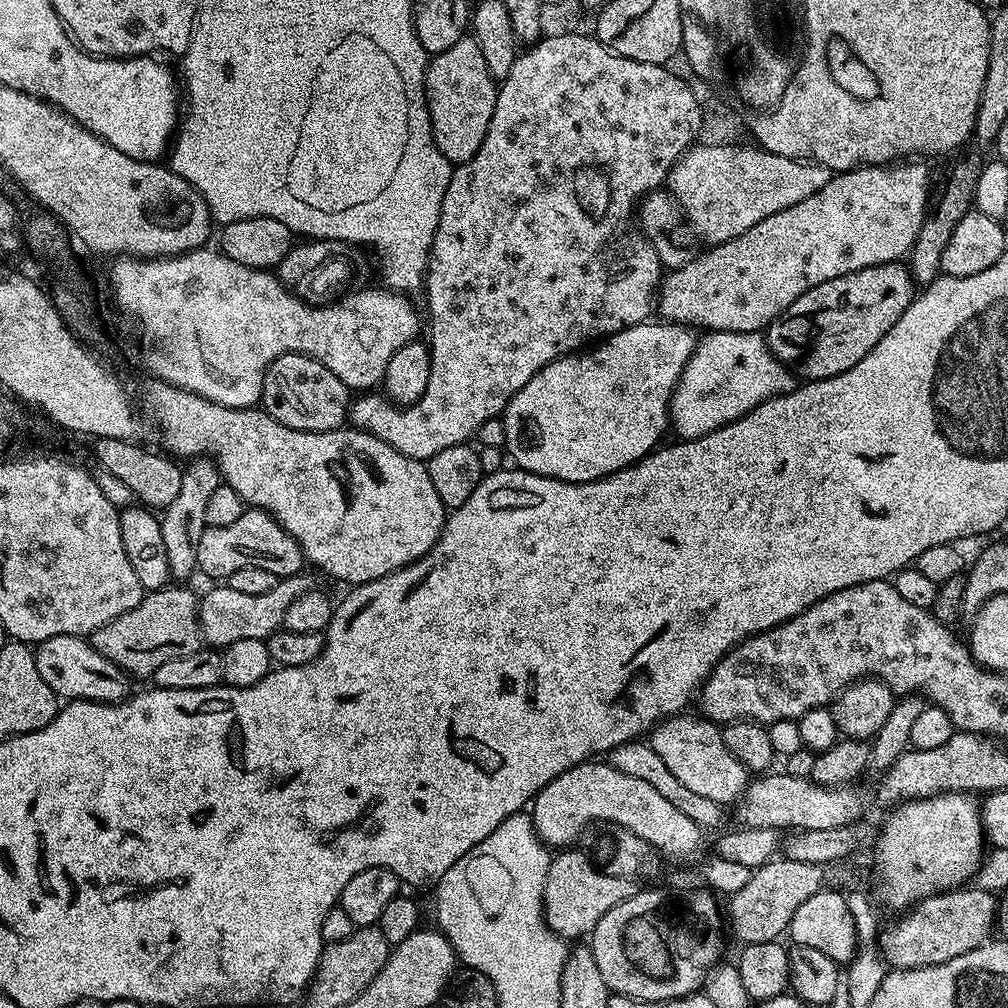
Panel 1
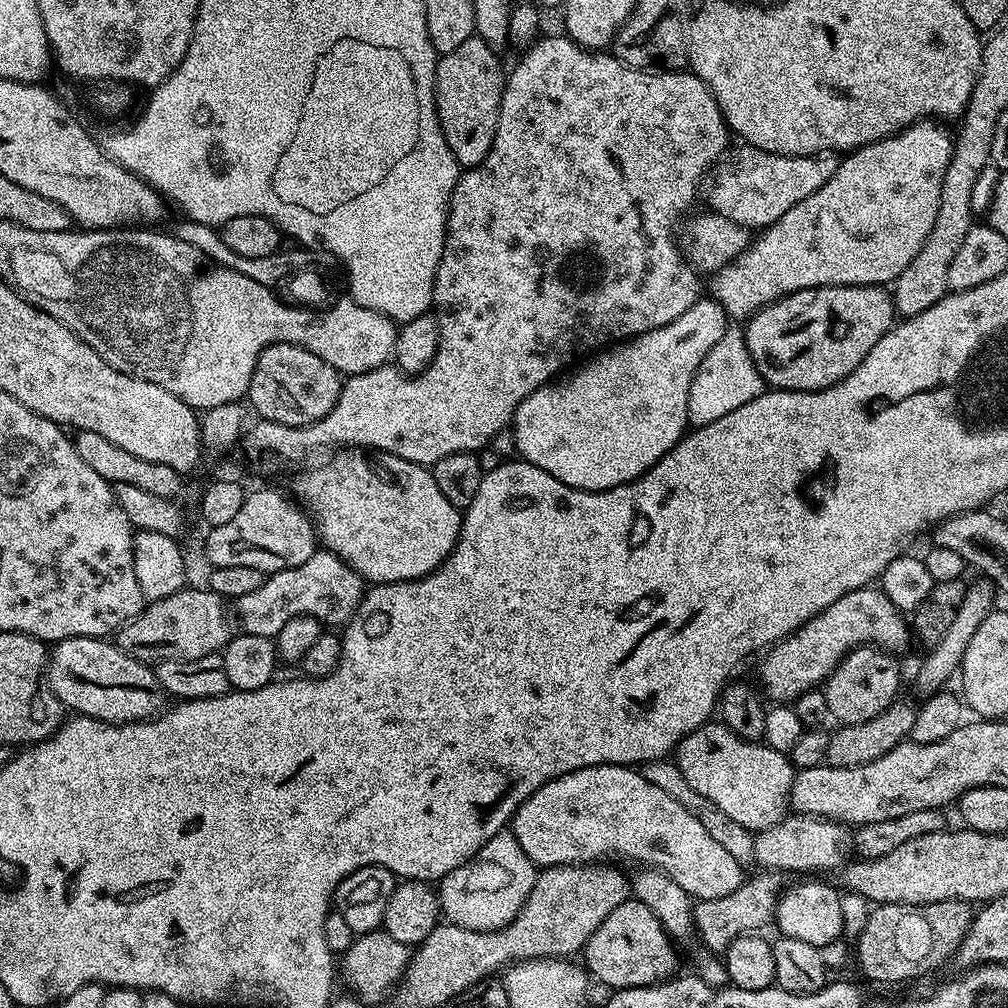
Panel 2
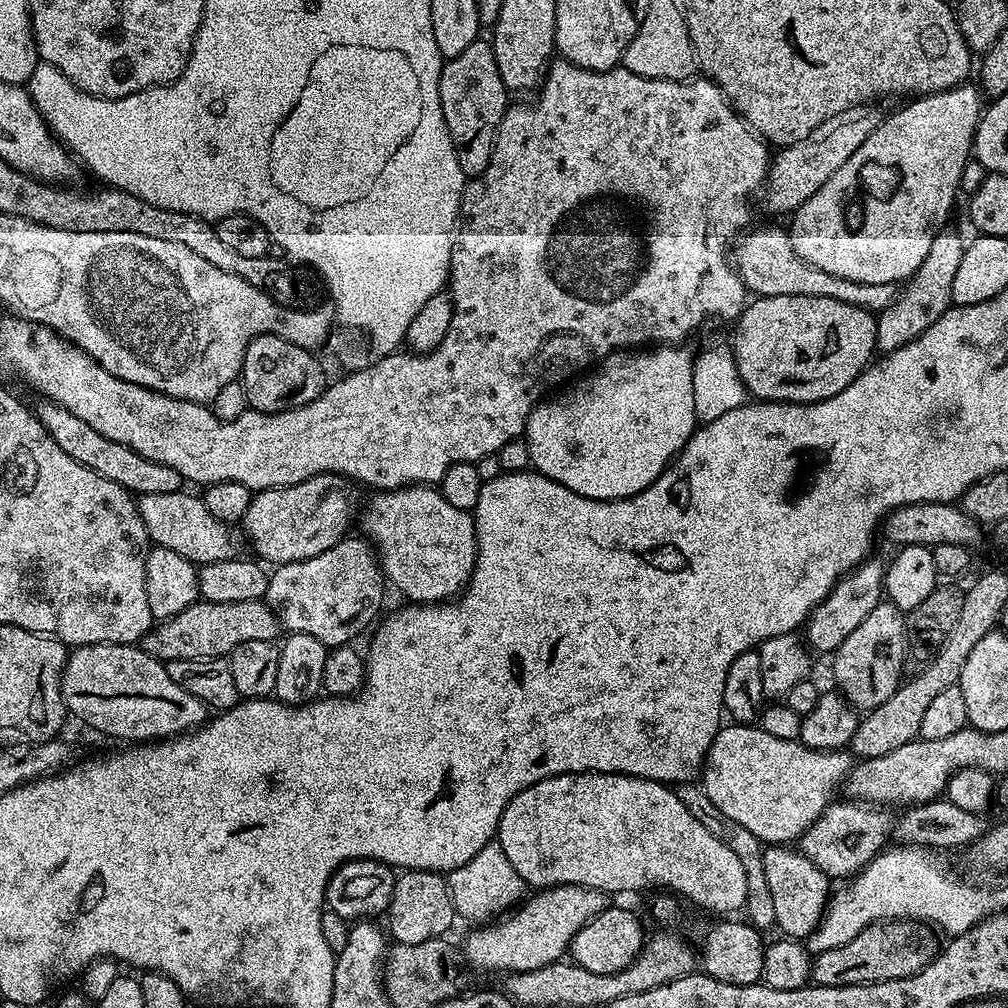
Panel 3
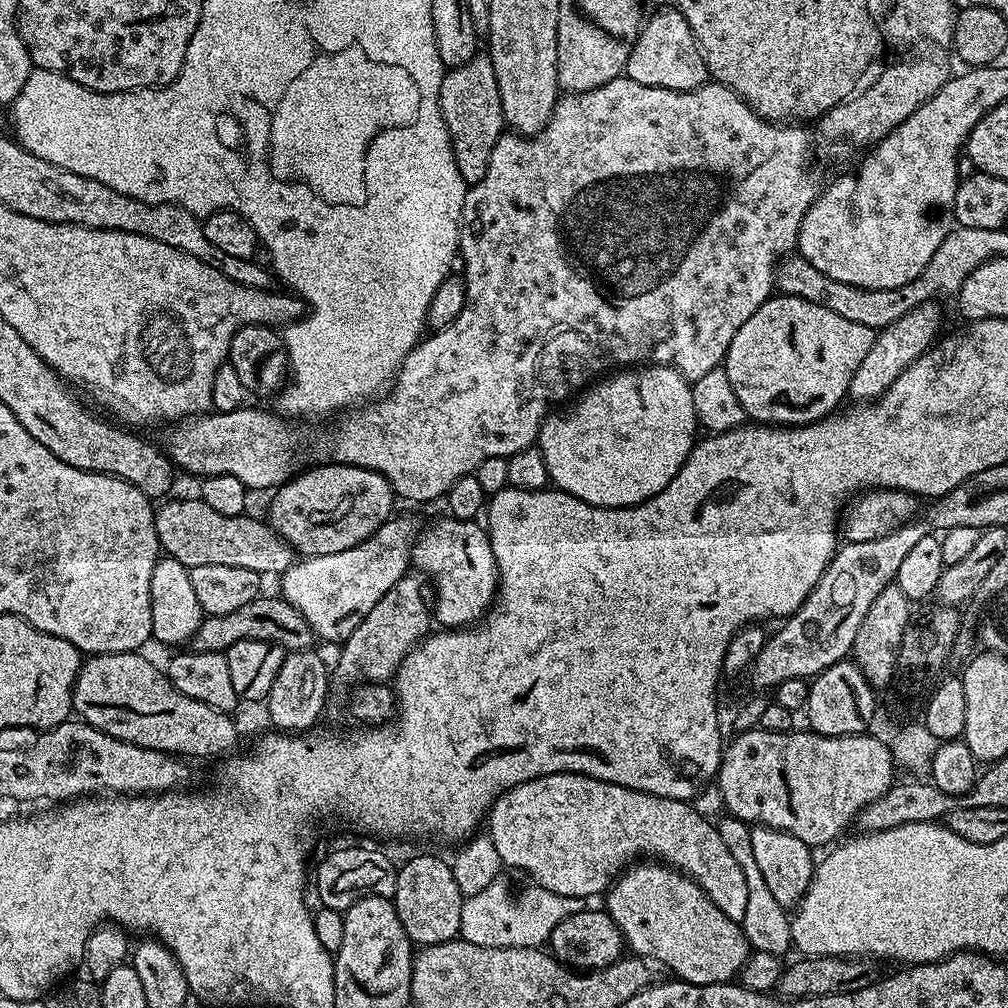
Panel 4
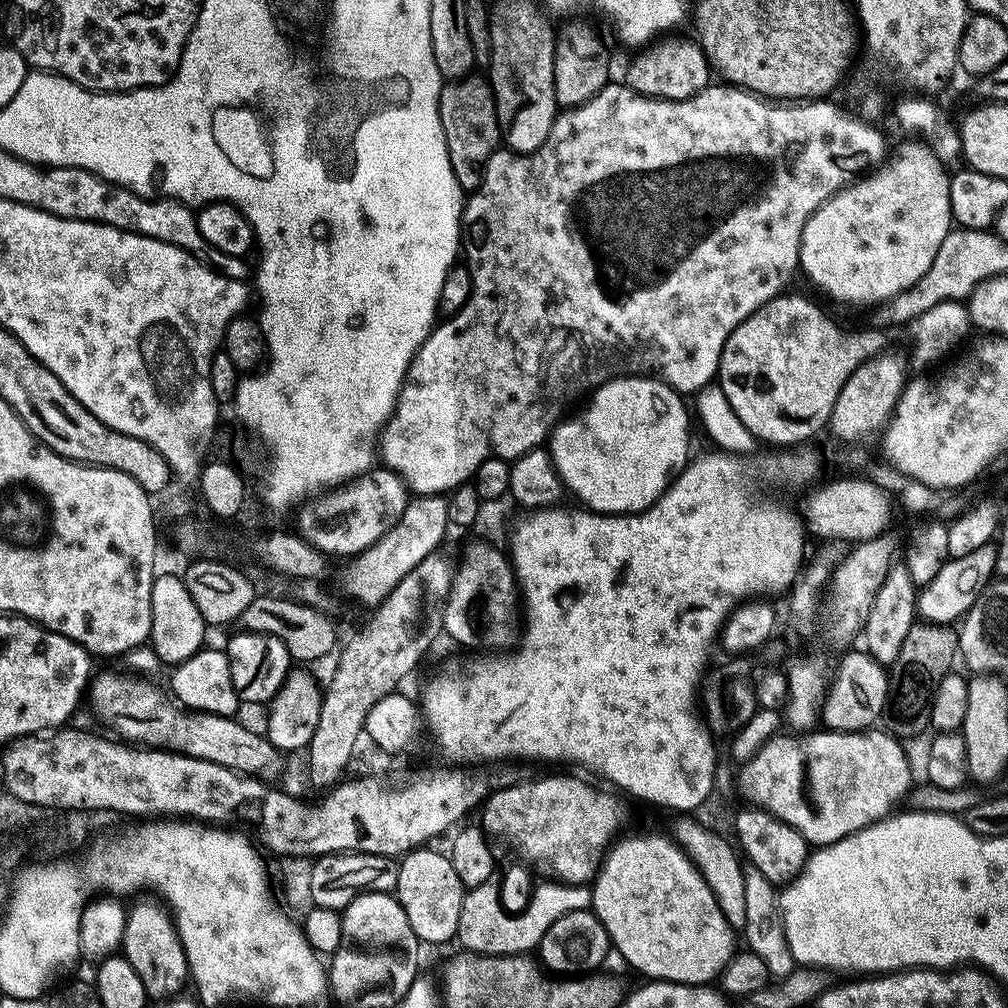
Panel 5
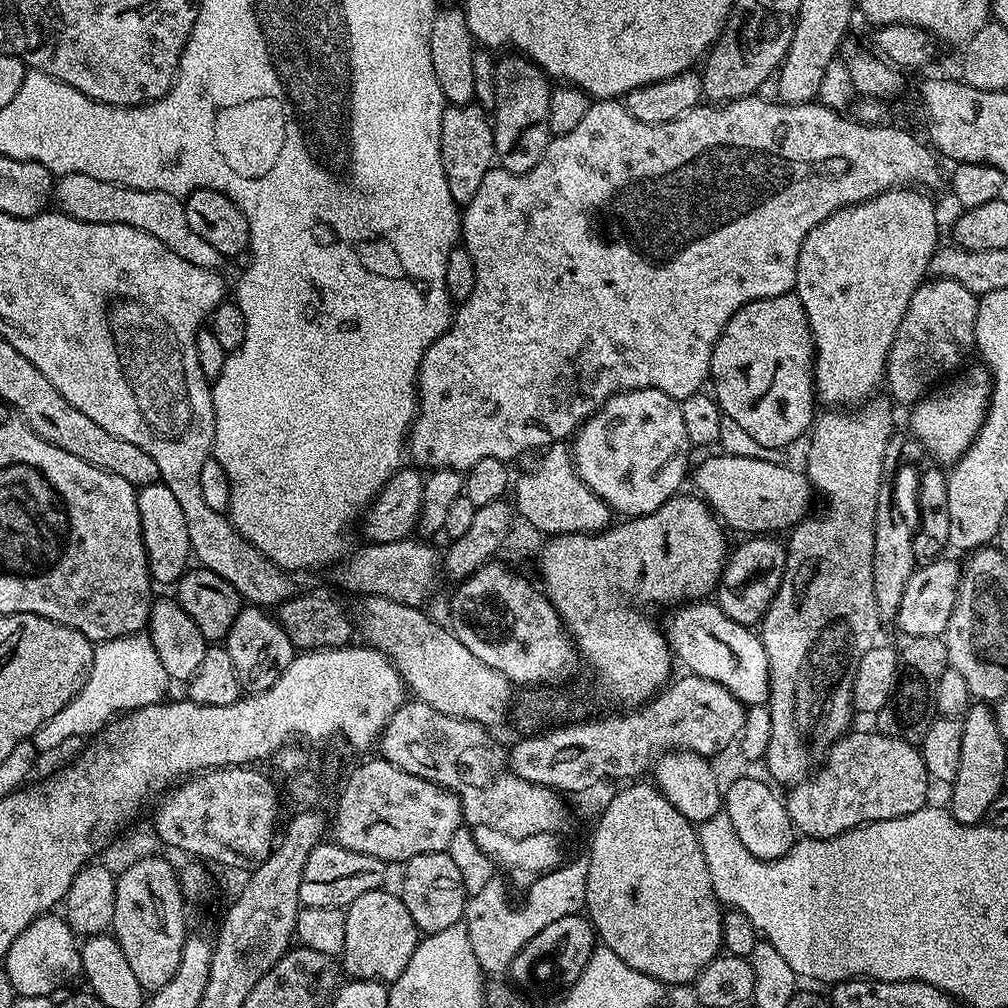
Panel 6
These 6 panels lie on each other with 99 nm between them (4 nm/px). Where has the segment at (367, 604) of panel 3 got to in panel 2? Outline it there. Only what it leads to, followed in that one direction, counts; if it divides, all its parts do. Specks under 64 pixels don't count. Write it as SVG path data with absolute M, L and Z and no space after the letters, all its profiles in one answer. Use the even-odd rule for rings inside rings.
M317 550L302 566L273 572L258 590L242 594L234 608L240 615L240 628L250 634L276 638L282 626L299 616L313 616L324 626L343 626L352 619L364 600L366 581L342 557L327 550Z

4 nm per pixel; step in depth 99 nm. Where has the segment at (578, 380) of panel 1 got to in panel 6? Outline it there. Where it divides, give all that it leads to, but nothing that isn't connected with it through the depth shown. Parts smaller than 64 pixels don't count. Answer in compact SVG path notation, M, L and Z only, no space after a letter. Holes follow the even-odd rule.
M639 388L611 396L593 416L588 417L576 429L570 447L582 482L586 482L586 486L590 486L590 490L594 490L598 498L605 500L613 513L620 515L621 512L624 515L621 517L624 518L645 516L658 511L665 502L681 491L680 483L686 480L684 467L688 464L690 443L682 408L677 400L662 394L662 390Z

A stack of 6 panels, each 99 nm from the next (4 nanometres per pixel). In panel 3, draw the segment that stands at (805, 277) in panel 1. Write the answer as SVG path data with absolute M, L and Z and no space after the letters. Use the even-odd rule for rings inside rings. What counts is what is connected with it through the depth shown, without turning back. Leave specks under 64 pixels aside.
M965 82L945 92L915 97L905 103L908 104L905 108L885 115L874 134L791 217L792 245L799 256L818 266L818 270L838 274L838 278L850 278L850 282L908 281L918 266L922 266L936 235L945 231L944 223L956 204L963 168L974 152L976 127L982 115L980 96L981 89L975 83Z

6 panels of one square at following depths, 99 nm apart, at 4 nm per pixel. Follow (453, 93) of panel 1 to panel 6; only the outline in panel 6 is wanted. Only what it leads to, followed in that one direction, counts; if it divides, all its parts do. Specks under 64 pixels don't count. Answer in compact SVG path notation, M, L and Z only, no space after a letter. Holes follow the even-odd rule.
M475 102L445 107L440 131L440 153L450 198L454 198L458 206L469 204L474 194L478 194L482 186L482 178L486 178L486 174L493 168L496 160L492 120L489 113Z

